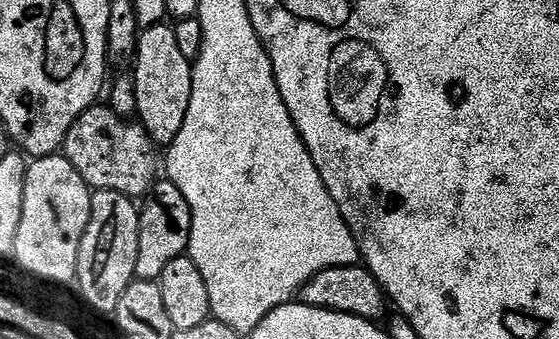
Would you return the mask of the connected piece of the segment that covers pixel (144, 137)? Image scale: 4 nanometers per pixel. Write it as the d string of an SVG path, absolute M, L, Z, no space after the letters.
M96 103L90 109L77 119L77 123L73 123L73 127L69 127L69 135L65 135L65 143L63 144L61 153L69 159L69 163L73 163L73 167L77 167L77 175L81 175L81 179L85 179L85 183L90 185L92 190L104 189L105 191L117 191L121 195L132 199L146 198L151 192L156 180L157 174L161 169L161 157L157 152L157 146L154 141L143 129L139 123L133 123L125 117L118 117L113 110L103 103Z

